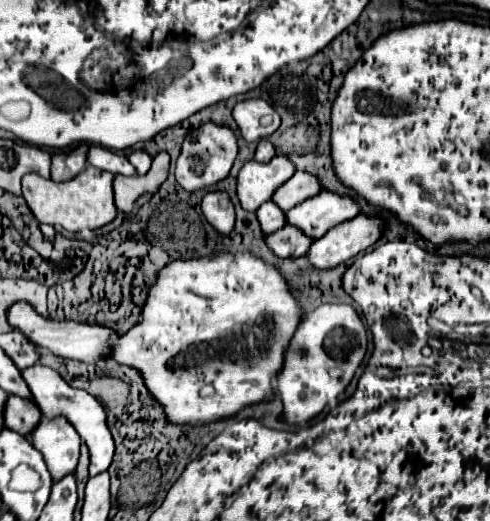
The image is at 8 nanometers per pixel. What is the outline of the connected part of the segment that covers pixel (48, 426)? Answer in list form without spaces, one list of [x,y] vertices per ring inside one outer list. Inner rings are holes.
[[[41,416],[39,424],[33,428],[29,438],[31,444],[43,454],[43,460],[53,480],[61,480],[61,476],[75,470],[79,460],[81,438],[63,416]]]

